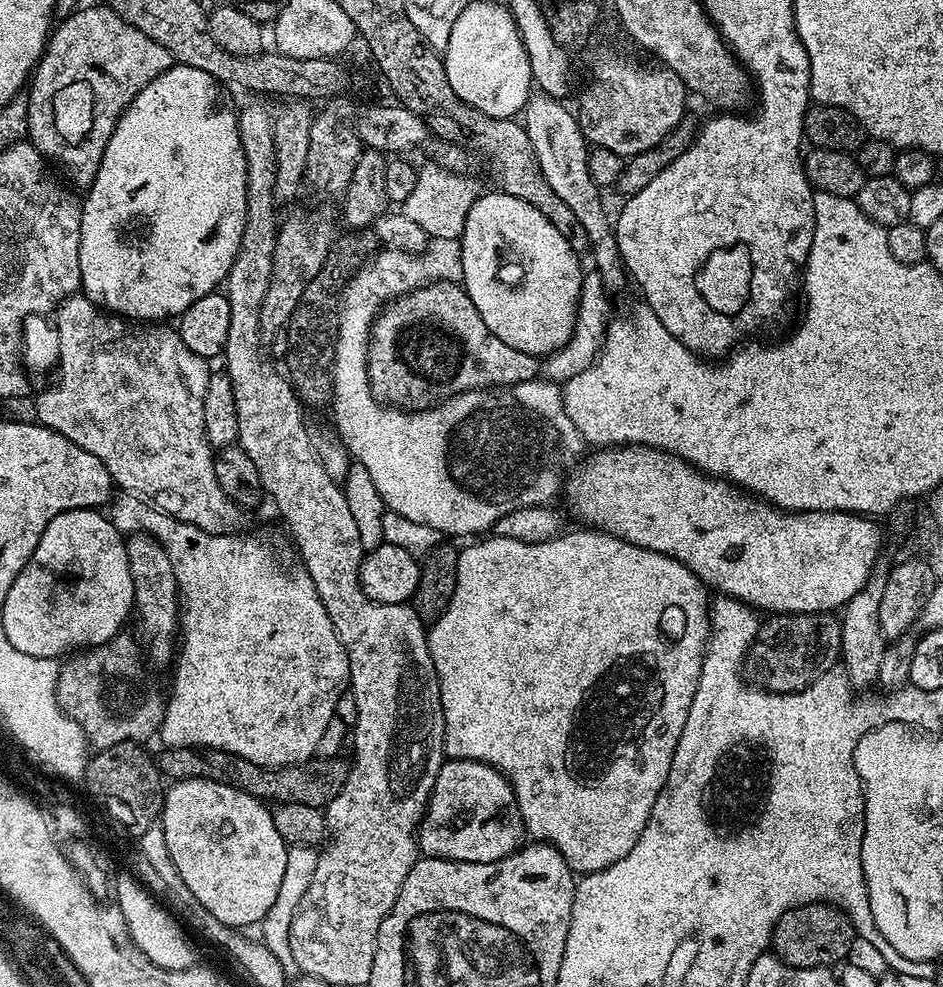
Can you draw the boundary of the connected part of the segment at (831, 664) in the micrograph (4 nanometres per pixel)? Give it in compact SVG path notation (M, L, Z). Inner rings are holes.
M827 612L772 614L760 625L756 641L748 648L746 672L753 685L770 692L801 692L815 680L833 671L840 660L840 621Z

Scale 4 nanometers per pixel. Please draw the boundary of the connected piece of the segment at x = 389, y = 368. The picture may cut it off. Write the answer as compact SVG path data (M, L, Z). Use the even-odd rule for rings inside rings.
M437 280L434 284L426 284L423 288L415 288L413 292L406 293L405 296L396 297L377 316L376 321L372 323L372 332L368 336L368 385L372 391L372 397L379 404L390 408L398 408L405 412L418 412L431 408L441 404L444 400L450 399L451 396L457 396L470 390L502 388L522 382L530 382L540 376L540 366L541 361L537 357L526 354L522 350L514 350L514 346L506 346L506 342L502 342L502 338L495 336L486 326L486 322L482 322L482 314L478 314L474 302L470 302L467 292L459 283L451 280Z

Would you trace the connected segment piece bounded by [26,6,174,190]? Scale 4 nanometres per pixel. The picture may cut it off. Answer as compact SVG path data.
M110 7L80 8L77 12L70 13L61 24L59 21L53 27L48 45L44 47L44 54L30 77L30 87L26 92L27 139L44 155L45 160L64 171L63 179L69 185L80 190L88 189L98 174L102 154L106 154L106 142L110 142L110 134L114 134L120 115L151 80L158 78L158 74L172 67L173 63L166 46L162 46L142 30L130 26L130 22L126 22Z

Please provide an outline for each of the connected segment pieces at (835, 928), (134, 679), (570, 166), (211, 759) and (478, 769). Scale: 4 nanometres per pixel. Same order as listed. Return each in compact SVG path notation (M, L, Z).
M803 904L794 910L786 910L782 918L772 931L771 951L784 964L791 967L825 967L835 966L839 960L843 961L850 950L854 937L852 924L848 920L848 915L840 908L835 908L832 904Z
M121 634L73 655L68 662L60 669L56 693L64 711L87 733L93 749L118 746L127 740L148 742L159 733L166 700L148 681L146 660L137 641L135 644L127 634Z
M536 90L524 103L522 123L526 134L530 134L530 146L534 146L534 154L538 158L538 166L542 170L542 178L550 182L554 194L570 206L574 218L582 222L582 230L586 230L590 256L596 259L595 271L599 272L604 284L610 290L616 290L626 281L624 259L616 245L616 234L613 221L608 220L604 213L604 200L602 190L590 178L588 166L588 153L590 145L584 139L580 129L580 121L575 115L568 113L567 103L547 96L545 92Z
M164 748L161 753L158 767L169 781L203 778L242 790L256 800L275 802L277 805L298 802L302 806L314 806L321 810L327 809L328 804L342 794L350 767L349 761L344 758L313 758L302 764L289 764L287 768L263 768L250 762L250 758L242 758L221 748Z
M445 759L428 799L428 810L420 821L419 851L438 860L485 864L512 855L525 840L516 795L503 772L477 760Z

